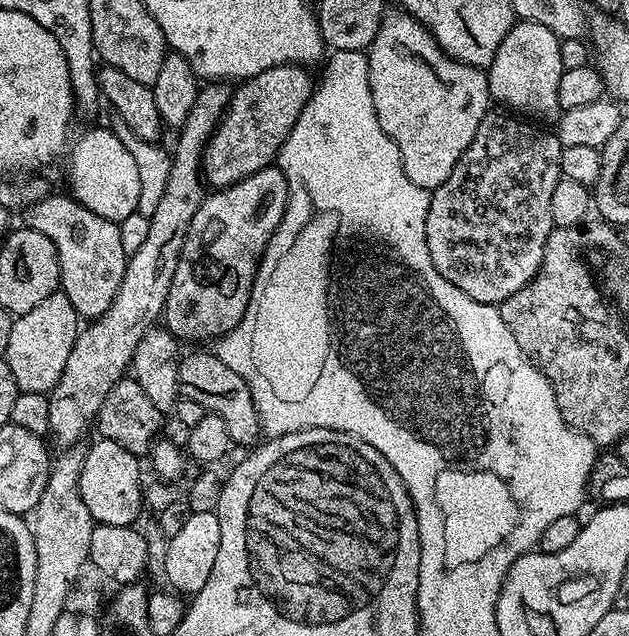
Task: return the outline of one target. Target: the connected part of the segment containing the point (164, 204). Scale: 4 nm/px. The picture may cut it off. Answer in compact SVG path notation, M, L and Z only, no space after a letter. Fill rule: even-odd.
M205 84L198 89L195 105L187 114L187 120L179 128L181 134L177 138L177 147L172 147L173 163L171 164L171 176L167 176L167 188L155 208L155 216L149 218L147 228L147 241L139 248L139 252L128 255L123 280L119 284L119 292L101 317L80 331L71 348L71 356L67 356L67 368L63 368L63 376L53 385L49 391L49 403L51 404L51 428L48 437L53 438L52 445L57 448L76 446L82 441L88 430L97 421L97 414L101 411L103 400L115 384L119 384L121 378L126 377L127 371L133 365L135 348L139 348L139 340L147 331L158 325L159 319L164 315L167 296L171 292L171 280L175 280L175 268L179 268L179 256L183 252L183 240L187 240L187 228L191 228L191 220L195 220L195 212L199 212L199 204L203 204L207 193L206 183L203 181L203 159L205 148L209 145L210 137L221 119L225 116L225 109L229 107L231 99L230 87L225 84Z

